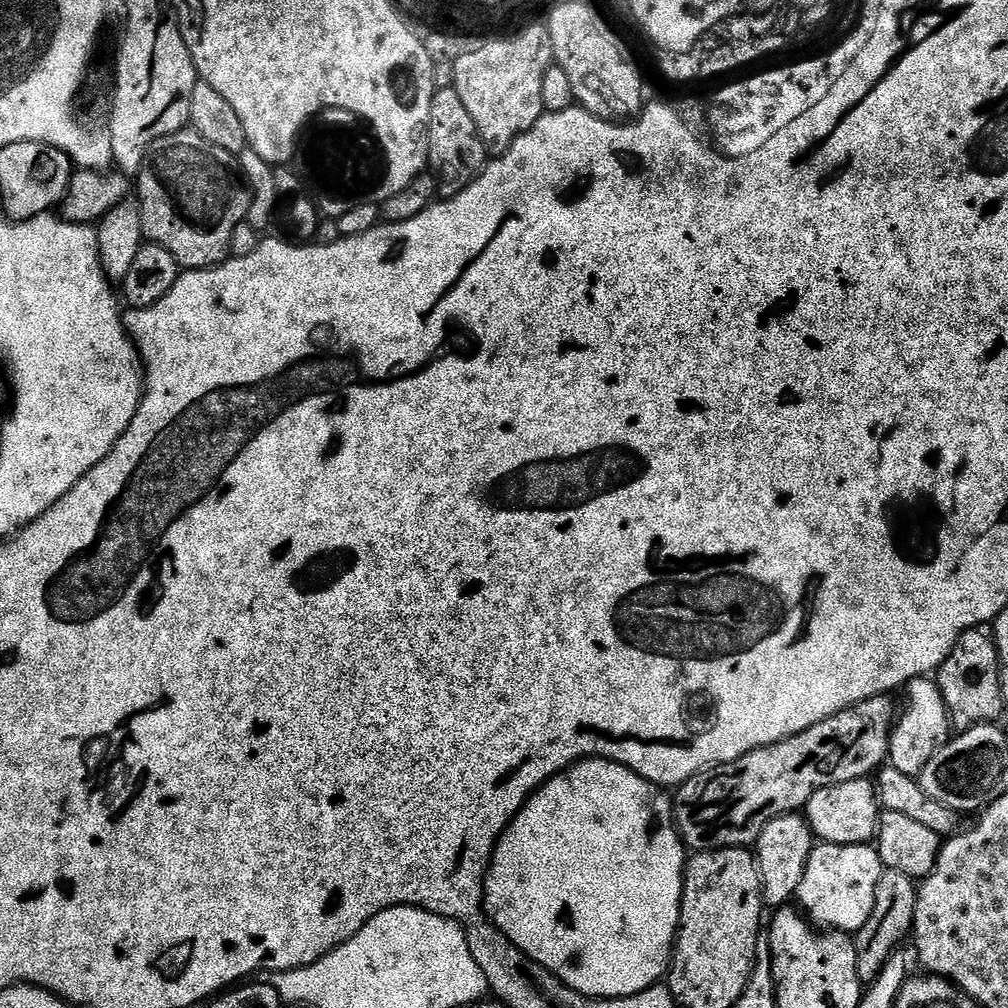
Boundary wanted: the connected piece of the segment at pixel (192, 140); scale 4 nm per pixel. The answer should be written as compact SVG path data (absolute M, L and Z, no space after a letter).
M191 130L175 132L148 147L148 156L138 177L138 207L144 239L170 250L181 269L203 270L225 263L234 230L249 219L254 196L242 175L242 164L236 160L239 159L233 153L223 152Z

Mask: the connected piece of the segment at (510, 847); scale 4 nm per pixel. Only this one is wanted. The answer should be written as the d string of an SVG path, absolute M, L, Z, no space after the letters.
M585 758L572 767L556 773L529 796L512 823L500 835L496 851L488 866L488 875L484 878L482 908L489 920L496 925L506 938L524 956L538 962L550 974L554 974L566 986L578 990L583 996L593 996L596 1000L617 1000L645 992L647 988L657 987L665 979L672 962L676 942L676 933L680 930L680 903L684 893L684 866L686 863L686 845L676 831L674 819L674 800L659 784L651 784L634 770L622 766L613 760Z

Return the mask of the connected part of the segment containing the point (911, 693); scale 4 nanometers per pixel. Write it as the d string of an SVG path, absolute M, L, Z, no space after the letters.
M919 676L906 686L908 701L902 704L902 711L897 715L892 726L892 737L888 747L888 760L891 767L902 770L902 774L919 777L921 770L934 758L937 750L944 747L950 739L950 721L948 707L940 693L935 679Z

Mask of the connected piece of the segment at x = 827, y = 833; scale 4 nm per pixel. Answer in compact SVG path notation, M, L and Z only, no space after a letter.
M865 778L830 786L818 790L809 798L806 805L806 819L812 828L813 837L825 844L867 844L877 835L882 809L880 799L876 797L876 786L871 779Z

